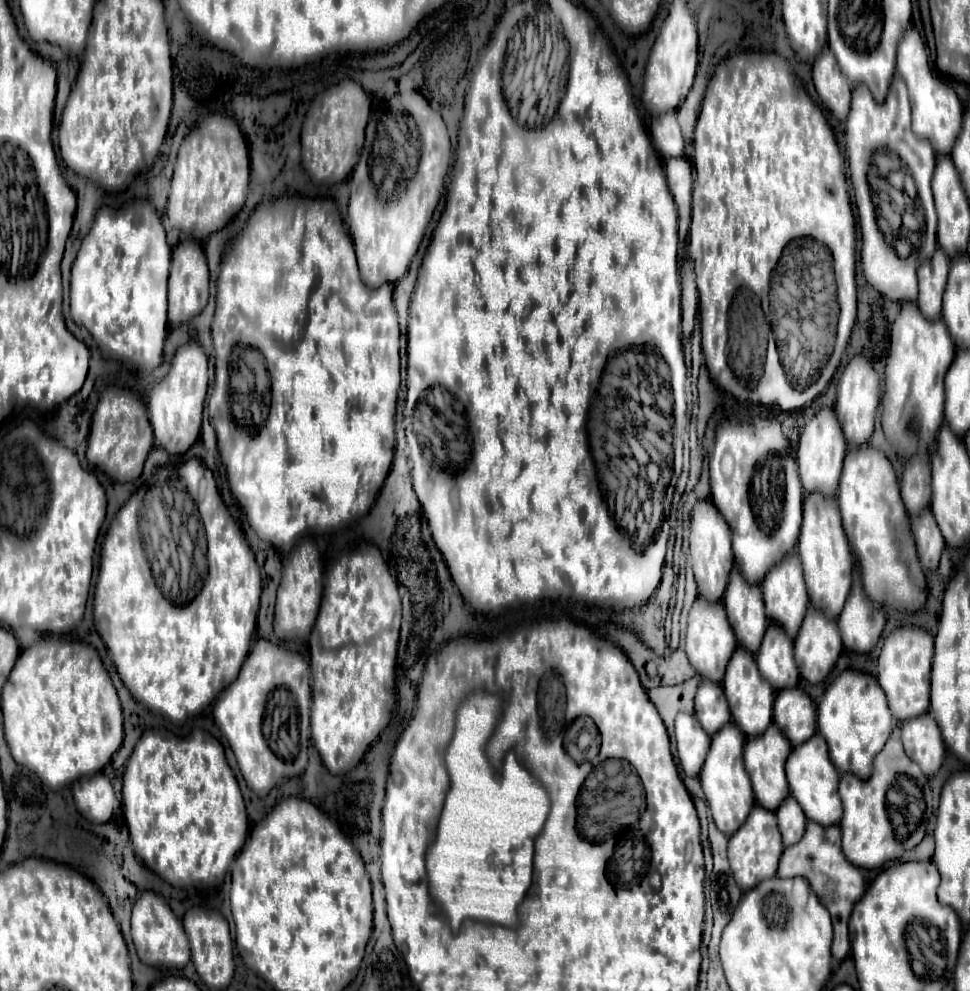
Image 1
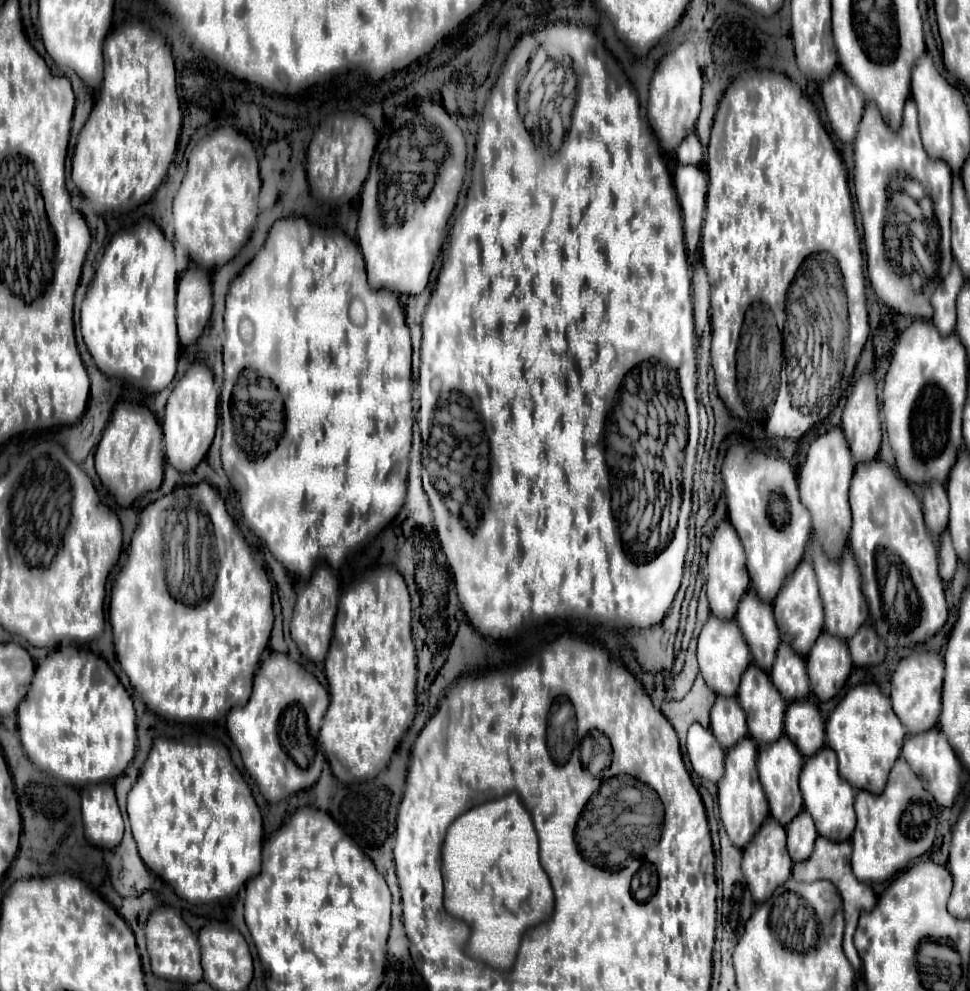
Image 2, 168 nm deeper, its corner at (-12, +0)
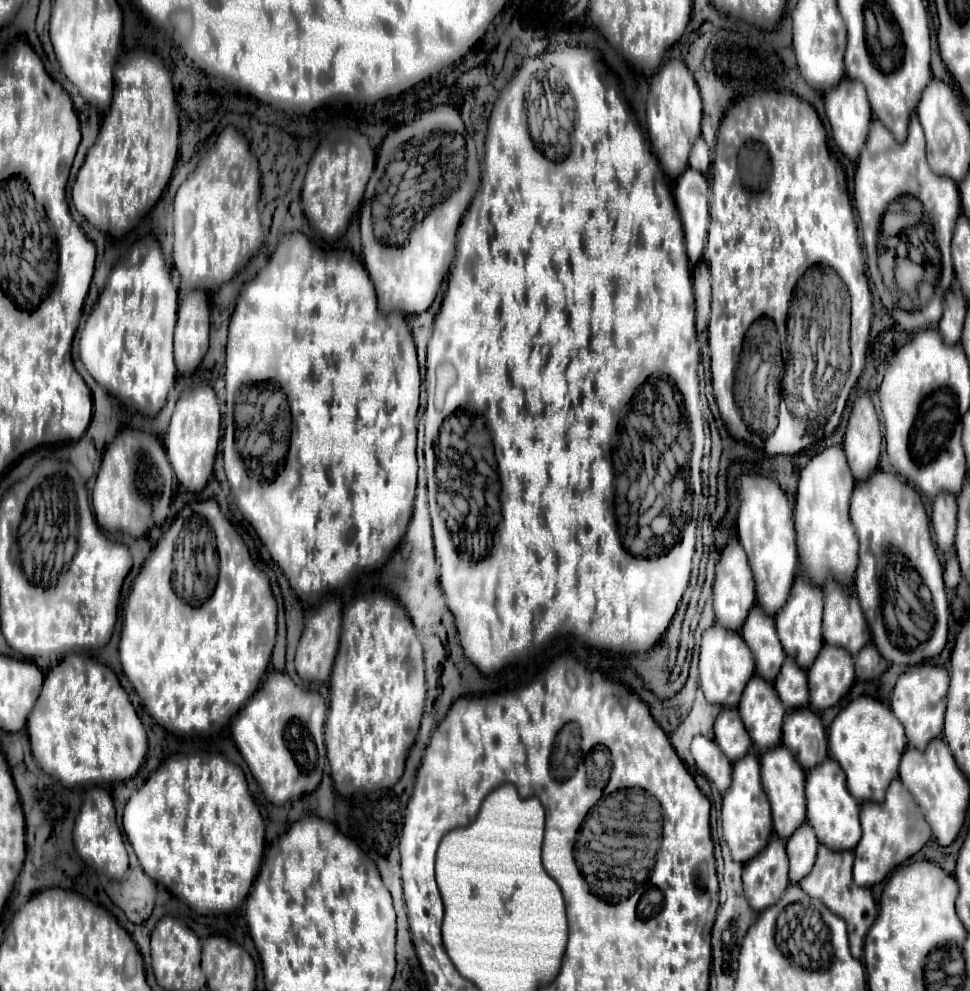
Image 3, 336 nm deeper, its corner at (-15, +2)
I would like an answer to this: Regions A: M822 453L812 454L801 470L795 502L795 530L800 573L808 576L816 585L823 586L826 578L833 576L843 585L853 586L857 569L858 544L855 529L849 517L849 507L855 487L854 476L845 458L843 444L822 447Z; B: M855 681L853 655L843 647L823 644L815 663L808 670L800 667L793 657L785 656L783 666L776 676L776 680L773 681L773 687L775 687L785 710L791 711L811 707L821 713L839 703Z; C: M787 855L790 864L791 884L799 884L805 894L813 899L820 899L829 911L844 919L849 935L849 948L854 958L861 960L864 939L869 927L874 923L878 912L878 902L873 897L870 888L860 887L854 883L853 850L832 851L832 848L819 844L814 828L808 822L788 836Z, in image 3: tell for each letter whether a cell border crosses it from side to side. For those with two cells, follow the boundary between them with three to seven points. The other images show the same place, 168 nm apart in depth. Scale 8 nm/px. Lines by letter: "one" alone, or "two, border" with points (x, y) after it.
A: one
B: two, border (807, 670), (806, 679), (808, 684), (808, 703), (810, 706)
C: two, border (819, 844), (812, 867), (799, 883)

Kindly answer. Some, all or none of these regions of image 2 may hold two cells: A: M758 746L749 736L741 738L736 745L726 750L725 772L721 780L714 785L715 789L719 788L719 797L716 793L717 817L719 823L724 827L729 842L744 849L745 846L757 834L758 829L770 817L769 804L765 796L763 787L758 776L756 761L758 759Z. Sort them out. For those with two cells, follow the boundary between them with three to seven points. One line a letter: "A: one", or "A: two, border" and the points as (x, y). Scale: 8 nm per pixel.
A: one

